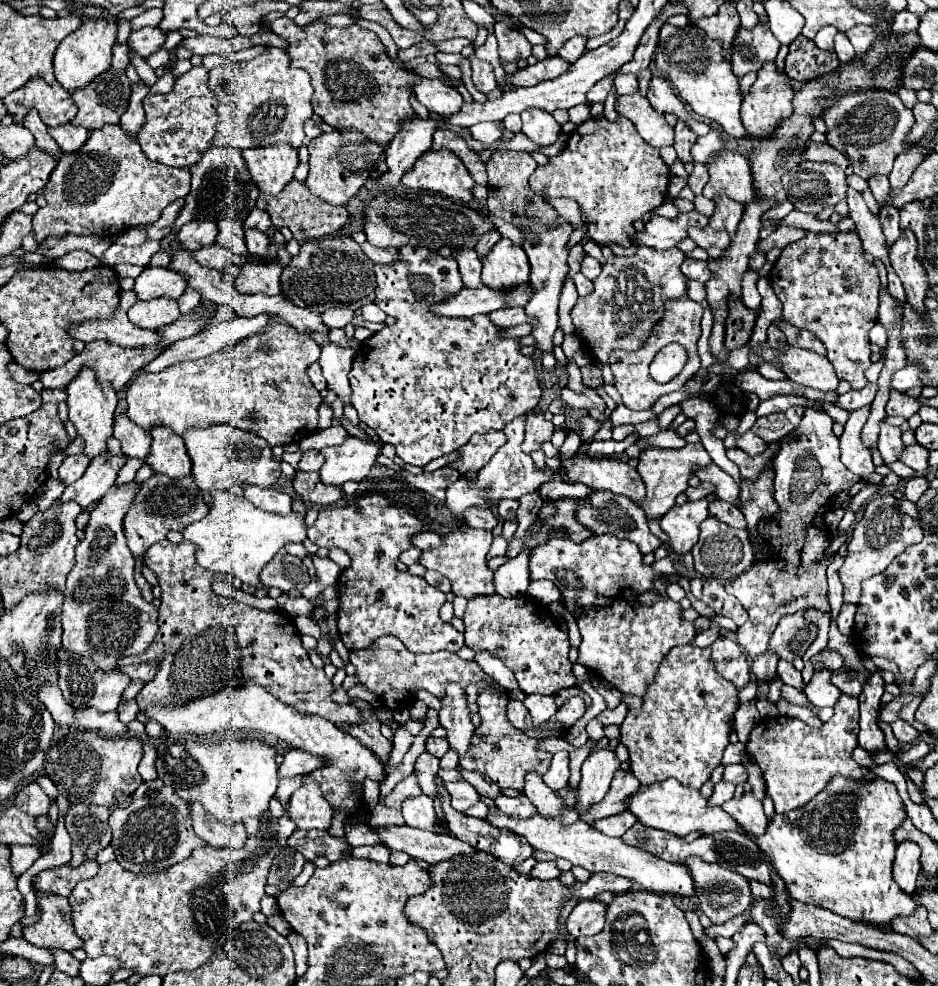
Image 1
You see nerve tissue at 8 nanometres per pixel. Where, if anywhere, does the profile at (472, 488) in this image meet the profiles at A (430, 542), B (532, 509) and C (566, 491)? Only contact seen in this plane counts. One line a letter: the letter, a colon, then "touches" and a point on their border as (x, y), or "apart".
A: apart
B: touches (527, 493)
C: touches (546, 482)

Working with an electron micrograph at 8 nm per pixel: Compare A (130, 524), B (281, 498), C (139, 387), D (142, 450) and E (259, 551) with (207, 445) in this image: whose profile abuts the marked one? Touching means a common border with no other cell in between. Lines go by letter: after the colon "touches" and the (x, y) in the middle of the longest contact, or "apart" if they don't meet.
A: touches (196, 484)
B: touches (255, 485)
C: touches (236, 427)
D: apart
E: touches (228, 491)

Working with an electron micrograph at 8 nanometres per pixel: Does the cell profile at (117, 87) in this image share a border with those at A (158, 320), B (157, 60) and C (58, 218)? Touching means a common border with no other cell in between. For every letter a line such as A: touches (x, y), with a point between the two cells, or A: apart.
A: apart
B: apart
C: touches (104, 126)

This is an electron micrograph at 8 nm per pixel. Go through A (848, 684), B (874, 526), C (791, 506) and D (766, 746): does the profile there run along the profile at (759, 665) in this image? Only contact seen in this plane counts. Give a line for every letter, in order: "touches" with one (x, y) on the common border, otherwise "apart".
A: apart
B: apart
C: touches (759, 655)
D: apart

